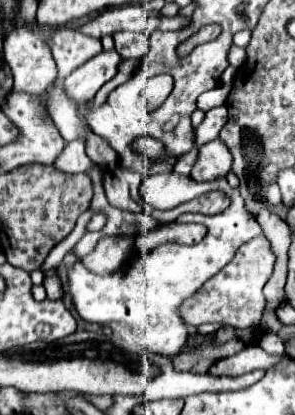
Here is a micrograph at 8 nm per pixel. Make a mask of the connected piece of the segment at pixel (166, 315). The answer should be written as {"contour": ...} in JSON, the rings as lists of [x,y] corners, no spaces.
{"contour":[[[216,180],[214,190],[220,190],[230,198],[230,206],[224,212],[214,216],[182,214],[178,218],[178,222],[204,224],[208,228],[208,234],[202,242],[194,246],[160,244],[148,254],[132,256],[126,266],[104,276],[90,272],[78,260],[68,272],[68,284],[74,308],[80,318],[96,324],[124,324],[138,336],[138,344],[142,348],[162,356],[180,354],[188,340],[188,326],[180,316],[182,302],[194,296],[194,292],[208,278],[212,278],[220,268],[224,268],[234,258],[236,248],[240,244],[260,234],[260,226],[248,216],[238,188],[230,188],[226,180]]]}

